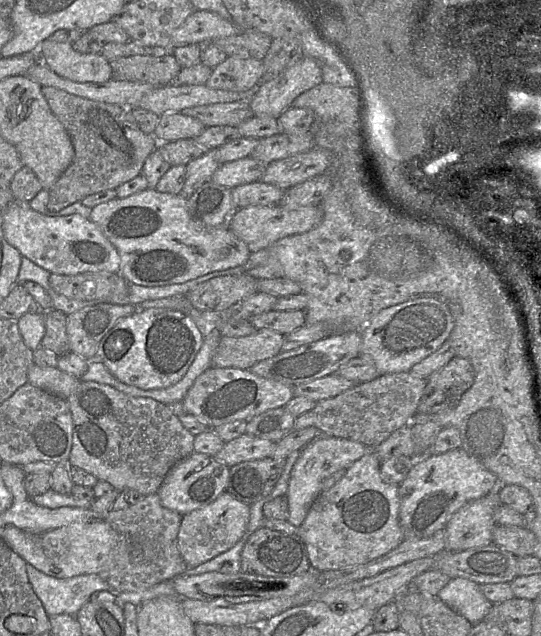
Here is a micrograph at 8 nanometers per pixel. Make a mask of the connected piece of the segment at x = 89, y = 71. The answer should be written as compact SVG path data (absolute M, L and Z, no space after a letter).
M49 37L40 44L37 52L39 61L63 78L80 83L102 83L113 78L110 61L101 53L80 53L73 48L72 43L57 42Z

